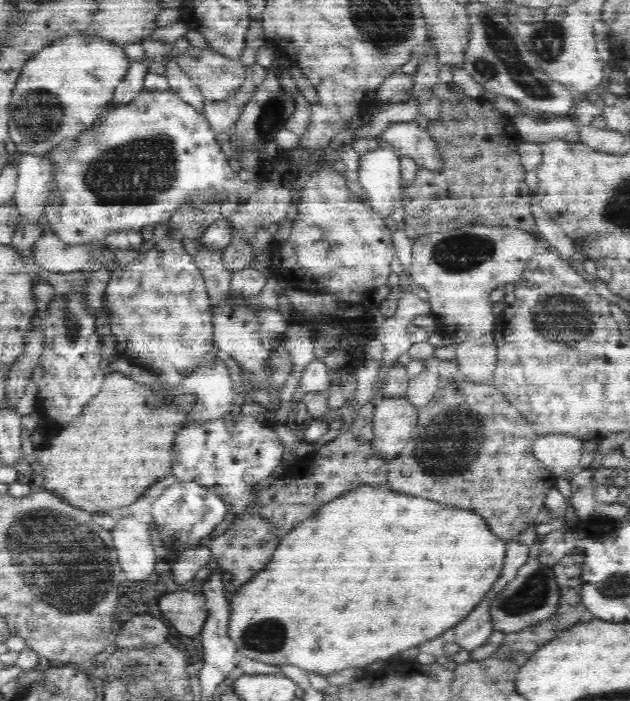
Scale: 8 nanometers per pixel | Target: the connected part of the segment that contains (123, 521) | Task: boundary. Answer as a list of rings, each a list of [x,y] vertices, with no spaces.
[[[129,513],[120,515],[116,520],[111,534],[121,569],[128,581],[146,582],[160,560],[152,546],[150,526],[138,522]]]

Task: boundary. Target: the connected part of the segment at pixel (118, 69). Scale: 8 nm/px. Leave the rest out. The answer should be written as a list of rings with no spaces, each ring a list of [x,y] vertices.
[[[64,38],[53,42],[26,61],[9,104],[9,137],[17,146],[18,153],[44,154],[46,150],[65,143],[70,136],[90,126],[99,114],[100,106],[113,98],[114,91],[126,74],[128,64],[130,60],[125,56],[122,47],[99,38]]]

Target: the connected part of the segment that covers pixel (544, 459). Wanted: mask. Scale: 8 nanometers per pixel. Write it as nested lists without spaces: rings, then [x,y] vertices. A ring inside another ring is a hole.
[[[542,434],[533,444],[533,455],[556,476],[573,476],[578,469],[585,440],[570,434]]]

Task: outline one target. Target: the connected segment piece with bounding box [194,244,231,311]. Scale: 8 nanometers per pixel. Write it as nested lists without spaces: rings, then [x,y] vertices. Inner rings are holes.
[[[199,244],[197,249],[197,255],[194,258],[199,269],[204,273],[210,305],[215,311],[227,303],[231,276],[221,262],[222,254],[210,253],[210,251],[199,248]]]

